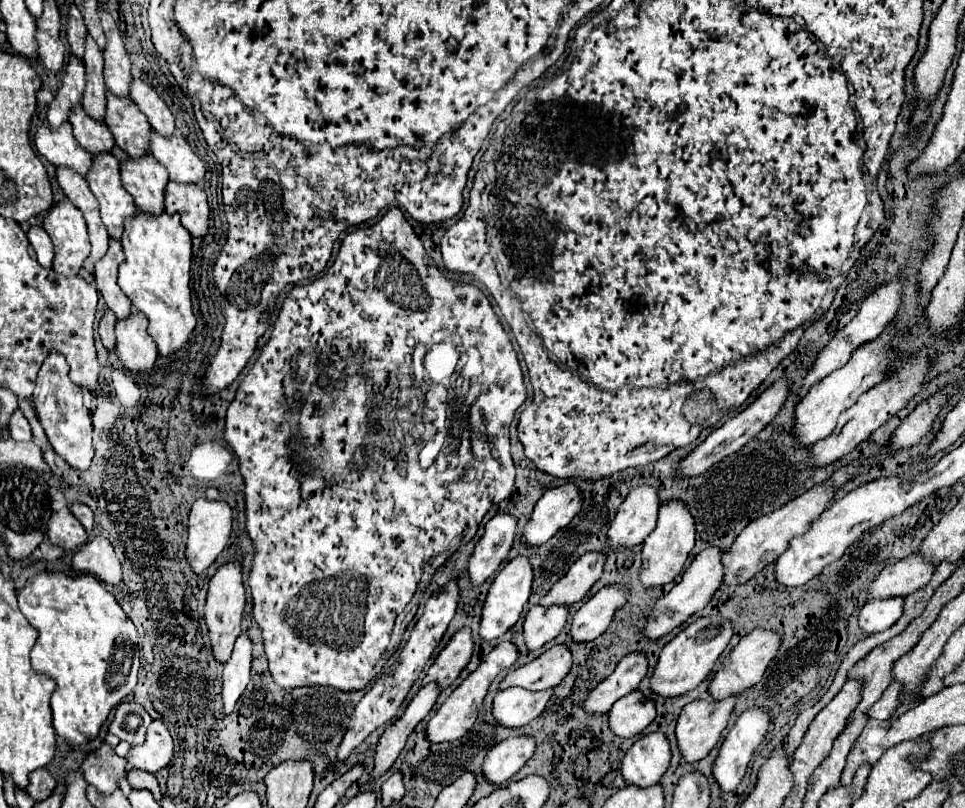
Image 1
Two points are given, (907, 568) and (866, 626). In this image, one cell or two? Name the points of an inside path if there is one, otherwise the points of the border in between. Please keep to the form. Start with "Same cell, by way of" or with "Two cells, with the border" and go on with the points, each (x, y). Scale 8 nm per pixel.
Two cells, with the border (867, 601), (880, 600), (892, 597), (904, 598)

